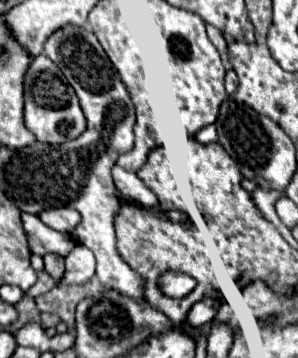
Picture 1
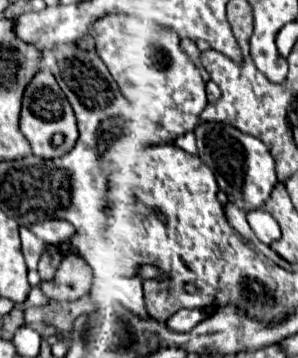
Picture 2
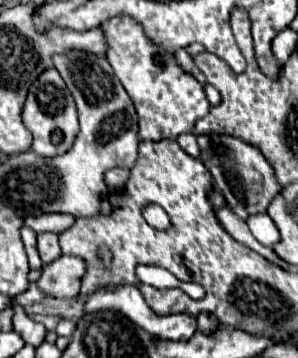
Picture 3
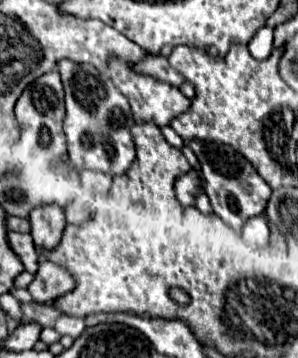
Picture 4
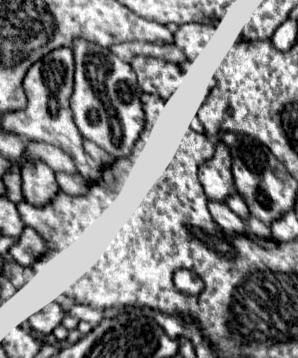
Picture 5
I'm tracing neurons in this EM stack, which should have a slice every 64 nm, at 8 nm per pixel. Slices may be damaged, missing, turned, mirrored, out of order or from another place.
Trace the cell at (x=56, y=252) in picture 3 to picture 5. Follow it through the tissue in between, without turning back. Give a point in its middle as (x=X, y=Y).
(x=40, y=185)

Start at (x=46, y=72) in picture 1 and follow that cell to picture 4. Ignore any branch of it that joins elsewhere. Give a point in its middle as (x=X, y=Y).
(x=40, y=109)

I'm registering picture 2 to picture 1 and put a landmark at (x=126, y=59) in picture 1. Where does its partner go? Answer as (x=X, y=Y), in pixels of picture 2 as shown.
(x=126, y=72)

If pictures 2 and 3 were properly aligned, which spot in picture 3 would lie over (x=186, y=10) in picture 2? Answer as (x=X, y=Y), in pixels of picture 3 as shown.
(x=185, y=15)

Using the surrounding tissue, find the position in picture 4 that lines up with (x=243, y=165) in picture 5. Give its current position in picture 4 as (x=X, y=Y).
(x=219, y=175)

